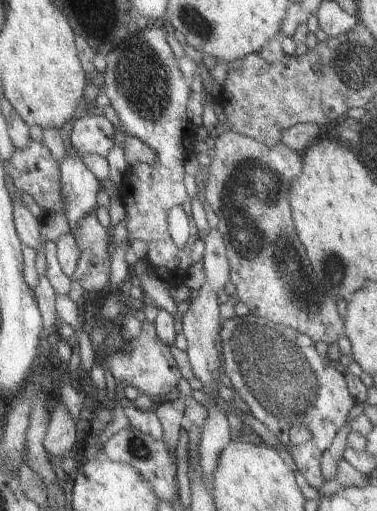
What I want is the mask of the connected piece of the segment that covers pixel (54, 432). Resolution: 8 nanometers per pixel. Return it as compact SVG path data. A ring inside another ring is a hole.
M62 400L51 409L51 422L45 444L48 454L59 458L67 457L77 444L77 423Z

